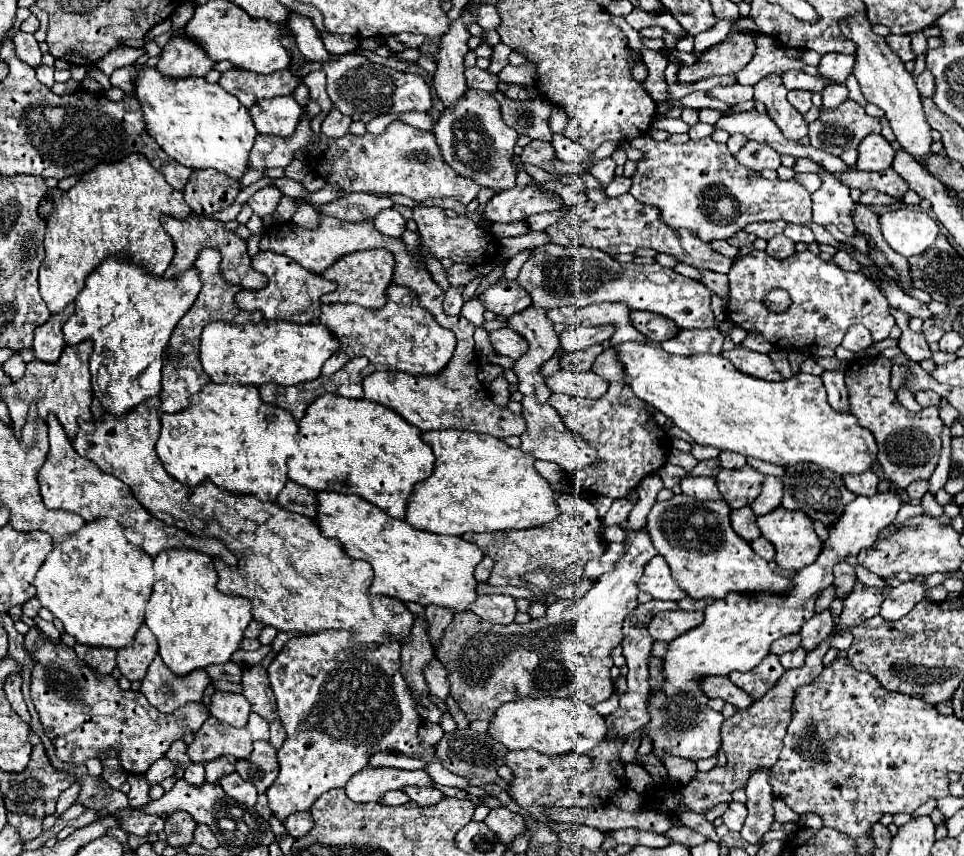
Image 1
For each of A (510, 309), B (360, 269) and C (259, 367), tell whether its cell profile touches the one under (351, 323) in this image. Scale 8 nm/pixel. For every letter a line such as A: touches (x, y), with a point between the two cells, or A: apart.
A: apart
B: touches (361, 305)
C: touches (334, 337)

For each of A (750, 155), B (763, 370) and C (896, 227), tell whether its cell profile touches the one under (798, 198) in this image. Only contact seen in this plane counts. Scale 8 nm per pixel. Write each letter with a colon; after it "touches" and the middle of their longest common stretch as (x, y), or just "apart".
A: touches (745, 166)
B: apart
C: apart

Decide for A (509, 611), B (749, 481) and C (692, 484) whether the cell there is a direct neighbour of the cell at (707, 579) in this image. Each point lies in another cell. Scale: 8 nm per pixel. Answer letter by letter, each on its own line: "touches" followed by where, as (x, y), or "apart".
A: apart
B: touches (727, 503)
C: touches (699, 499)

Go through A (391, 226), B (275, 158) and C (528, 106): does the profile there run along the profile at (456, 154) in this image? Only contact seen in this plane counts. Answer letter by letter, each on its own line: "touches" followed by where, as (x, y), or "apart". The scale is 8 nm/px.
A: apart
B: touches (449, 165)
C: touches (501, 115)

